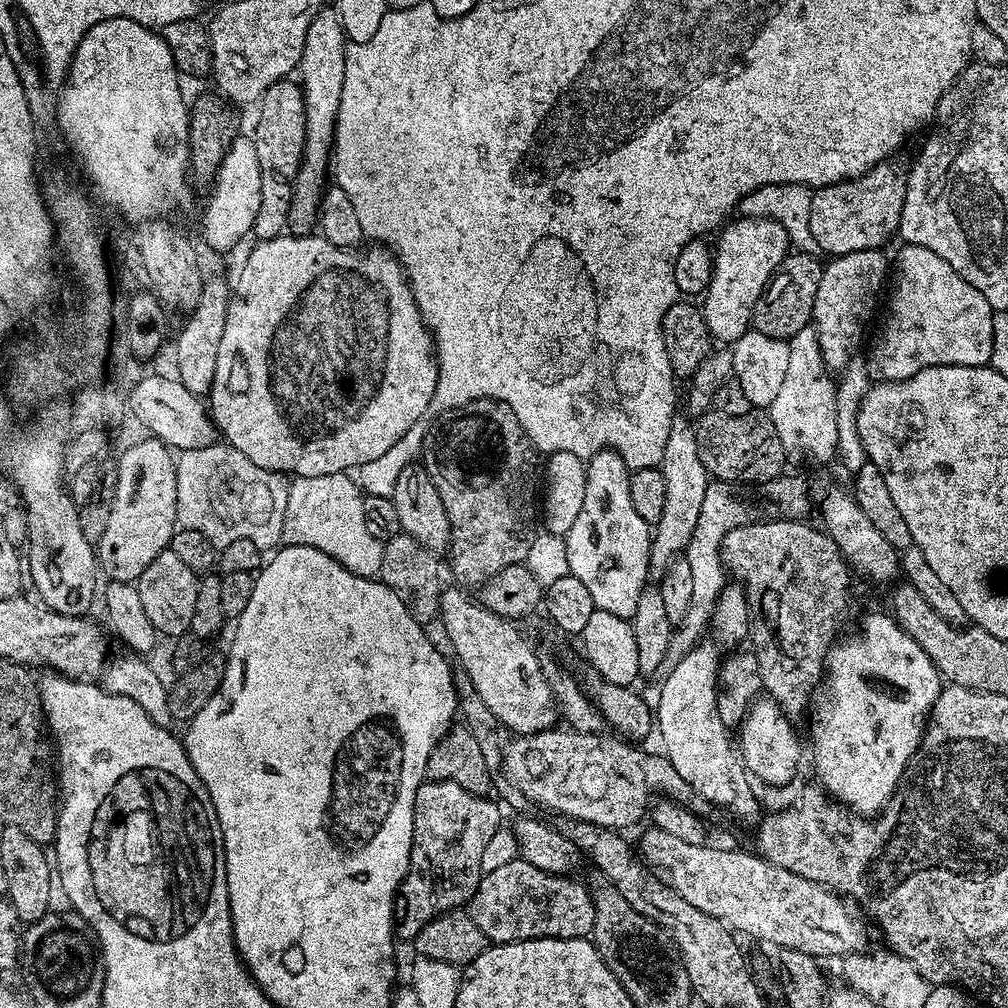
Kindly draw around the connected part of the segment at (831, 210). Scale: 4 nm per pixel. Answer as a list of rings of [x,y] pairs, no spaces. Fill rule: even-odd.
[[[892,163],[875,164],[857,179],[825,184],[813,191],[811,239],[829,257],[854,254],[854,250],[883,249],[884,243],[899,233],[908,178],[903,167]]]

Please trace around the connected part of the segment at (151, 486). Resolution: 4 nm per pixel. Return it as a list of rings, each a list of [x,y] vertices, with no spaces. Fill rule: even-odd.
[[[145,439],[126,449],[120,456],[120,464],[115,465],[116,493],[106,534],[102,534],[98,545],[98,564],[109,581],[135,582],[142,570],[171,545],[172,533],[178,524],[173,453],[160,440]]]

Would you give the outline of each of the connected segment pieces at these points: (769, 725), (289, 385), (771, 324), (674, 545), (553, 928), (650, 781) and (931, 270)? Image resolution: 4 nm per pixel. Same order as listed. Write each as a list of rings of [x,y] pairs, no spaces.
[[[771,698],[756,700],[748,711],[748,717],[738,729],[738,751],[745,769],[757,781],[760,779],[764,784],[788,784],[795,778],[796,767],[800,764],[800,740],[791,723],[793,721]]]
[[[281,234],[273,240],[259,241],[255,245],[257,248],[245,258],[236,281],[231,281],[222,338],[218,342],[214,362],[214,378],[206,393],[206,404],[212,421],[227,443],[246,454],[250,462],[271,472],[298,477],[347,473],[349,470],[359,469],[361,464],[375,465],[376,460],[386,454],[386,450],[401,443],[405,434],[421,423],[419,420],[423,418],[428,403],[434,400],[438,369],[432,336],[414,302],[404,267],[393,252],[383,246],[339,248],[319,234],[288,235]]]
[[[792,252],[781,259],[771,280],[758,298],[752,311],[752,328],[770,338],[789,341],[803,327],[812,324],[814,298],[818,294],[818,282],[822,282],[824,264],[816,261],[808,252]]]
[[[687,415],[673,416],[670,435],[666,438],[666,450],[662,450],[658,467],[666,478],[666,503],[662,509],[662,518],[658,518],[650,532],[652,549],[648,551],[648,571],[651,579],[656,582],[666,574],[668,563],[681,555],[691,542],[710,483],[706,466],[702,466],[702,458],[698,458],[696,428]]]
[[[519,858],[481,875],[480,885],[466,905],[474,926],[492,944],[516,940],[578,940],[592,935],[594,902],[589,885],[579,884],[571,875],[552,876]]]
[[[557,726],[529,736],[517,735],[504,750],[502,772],[503,775],[508,775],[507,783],[513,784],[523,794],[525,801],[532,803],[533,800],[552,812],[561,812],[561,817],[564,818],[584,820],[588,824],[597,824],[600,828],[625,830],[631,824],[638,823],[643,816],[645,819],[650,805],[659,796],[685,805],[694,796],[686,778],[682,778],[682,774],[674,770],[667,756],[651,756],[640,748],[643,747],[633,746],[627,739],[616,734],[573,732]]]
[[[904,244],[901,249],[890,272],[884,325],[866,353],[871,379],[905,380],[930,366],[985,367],[992,359],[994,334],[990,302],[934,250],[913,244]]]

